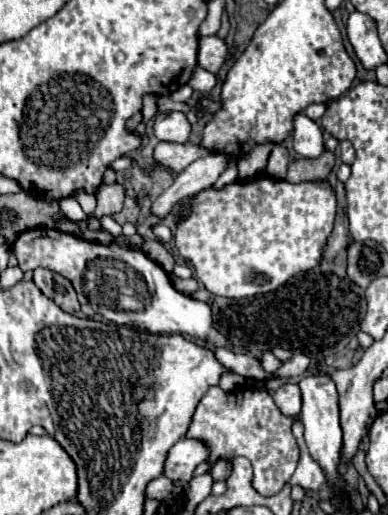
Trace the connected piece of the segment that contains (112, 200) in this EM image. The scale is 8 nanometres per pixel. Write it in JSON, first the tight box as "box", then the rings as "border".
{"box":[92,185,124,217],"border":[[[106,185],[106,191],[96,193],[98,207],[92,213],[92,217],[102,217],[102,215],[112,215],[122,209],[124,203],[124,187],[122,185]]]}

